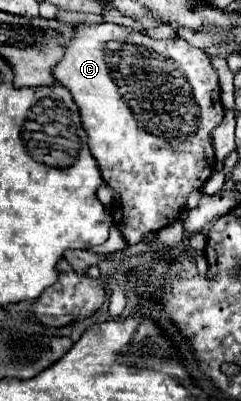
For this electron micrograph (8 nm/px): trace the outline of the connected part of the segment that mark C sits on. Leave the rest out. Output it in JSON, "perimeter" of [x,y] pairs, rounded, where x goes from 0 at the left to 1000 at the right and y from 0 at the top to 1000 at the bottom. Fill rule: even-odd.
{"perimeter":[[[473,57],[332,62],[307,102],[274,112],[274,142],[257,142],[224,192],[307,232],[307,252],[340,277],[340,307],[357,307],[373,342],[373,377],[432,451],[481,486],[465,541],[515,596],[564,611],[589,606],[606,586],[656,581],[689,561],[739,551],[772,521],[780,486],[838,471],[888,431],[880,327],[929,297],[905,177],[880,167],[855,127],[797,117],[763,97],[647,102]]]}

